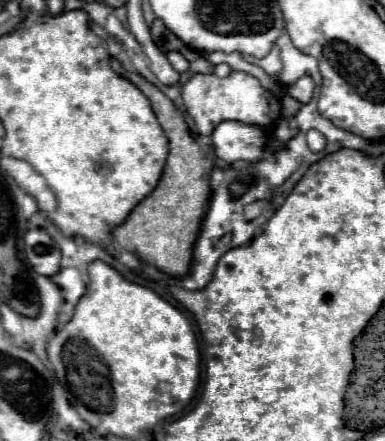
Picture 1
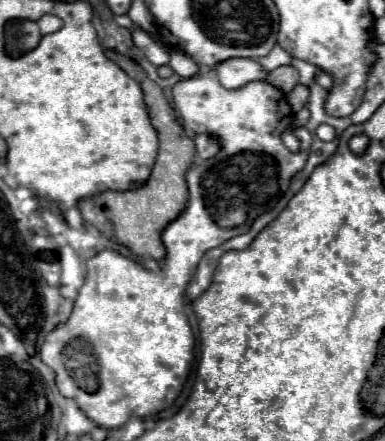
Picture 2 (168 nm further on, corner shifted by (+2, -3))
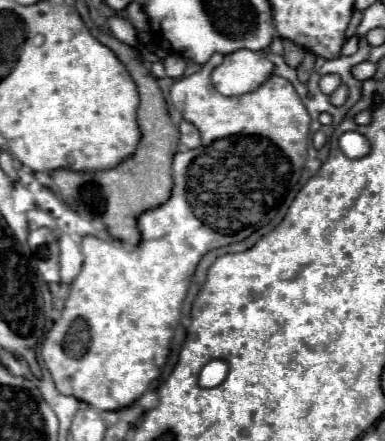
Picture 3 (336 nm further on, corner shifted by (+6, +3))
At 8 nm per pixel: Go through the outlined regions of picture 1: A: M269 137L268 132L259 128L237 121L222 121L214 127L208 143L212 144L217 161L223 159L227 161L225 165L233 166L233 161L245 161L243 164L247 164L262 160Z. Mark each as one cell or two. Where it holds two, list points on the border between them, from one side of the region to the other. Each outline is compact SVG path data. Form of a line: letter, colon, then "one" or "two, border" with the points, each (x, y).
A: one

